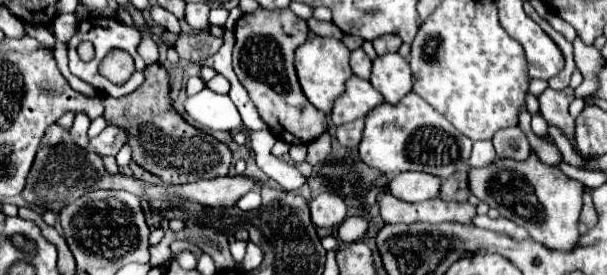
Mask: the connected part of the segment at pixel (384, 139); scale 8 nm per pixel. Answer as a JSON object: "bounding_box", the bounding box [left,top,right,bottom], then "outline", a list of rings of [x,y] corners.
{"bounding_box":[359,93,473,177],"outline":[[[407,93],[397,105],[381,103],[365,117],[365,131],[359,143],[363,163],[381,173],[395,175],[401,171],[423,171],[437,177],[449,177],[455,171],[467,171],[473,141],[461,135],[441,113],[425,103],[417,93]]]}

